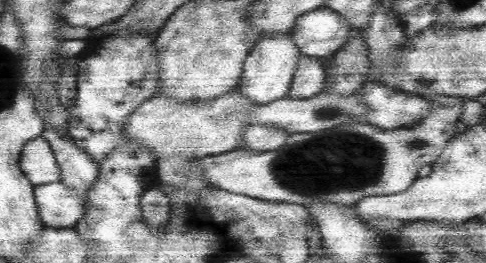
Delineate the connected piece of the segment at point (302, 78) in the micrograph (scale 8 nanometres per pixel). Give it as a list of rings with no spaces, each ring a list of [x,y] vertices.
[[[303,57],[289,91],[289,99],[313,99],[325,93],[327,87],[329,83],[325,81],[325,69],[319,59]]]

